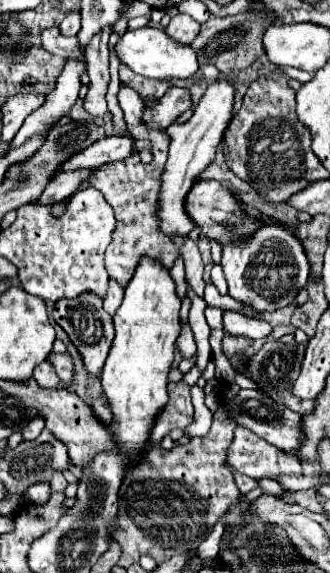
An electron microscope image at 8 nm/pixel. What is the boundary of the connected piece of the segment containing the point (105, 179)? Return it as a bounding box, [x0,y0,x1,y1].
[84,131,182,287]

